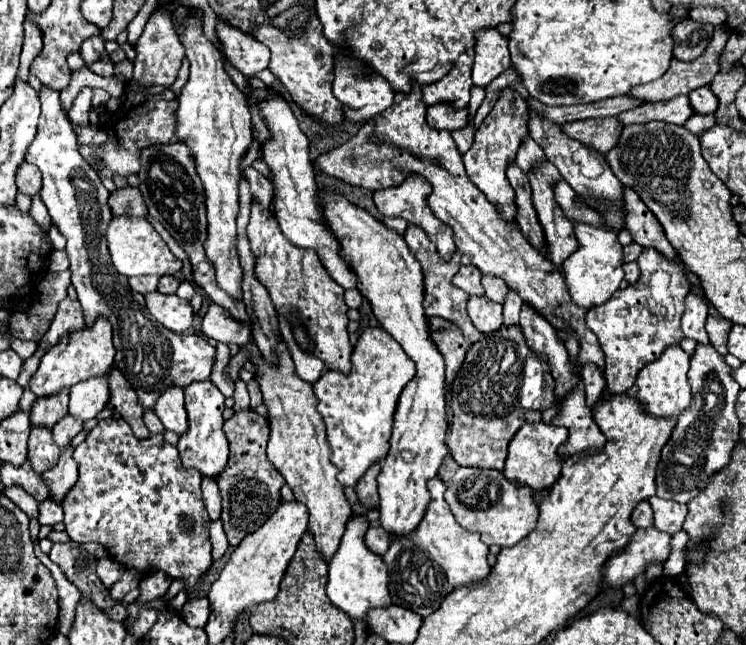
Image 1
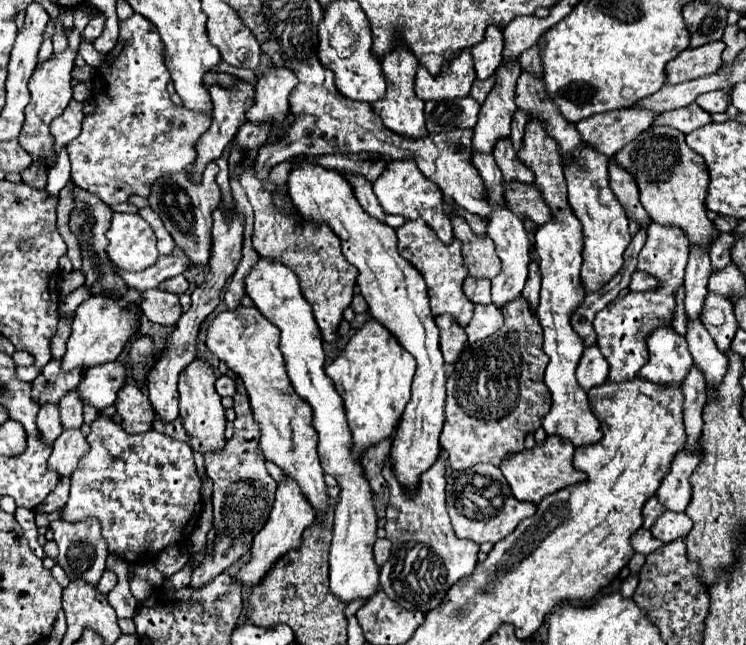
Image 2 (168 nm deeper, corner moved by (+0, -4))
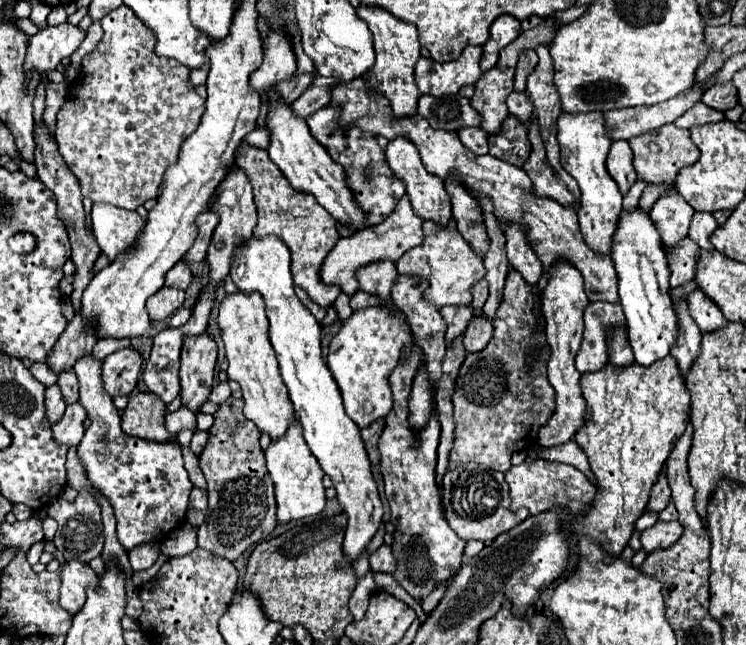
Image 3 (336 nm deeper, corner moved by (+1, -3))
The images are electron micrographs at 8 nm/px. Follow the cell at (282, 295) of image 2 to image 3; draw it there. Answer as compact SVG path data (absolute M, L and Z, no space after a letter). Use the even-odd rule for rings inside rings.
M251 236L235 248L229 276L235 286L249 294L253 290L261 292L265 300L265 314L269 318L269 338L277 352L281 378L289 390L289 398L295 408L295 416L303 424L303 434L309 450L319 460L323 472L333 480L337 490L337 500L343 512L349 516L343 552L349 562L359 556L369 540L375 536L383 506L375 480L371 476L371 462L367 458L365 446L361 442L359 426L345 414L341 392L333 380L327 364L321 356L321 328L315 316L299 302L293 290L291 278L291 256L285 242L277 236Z

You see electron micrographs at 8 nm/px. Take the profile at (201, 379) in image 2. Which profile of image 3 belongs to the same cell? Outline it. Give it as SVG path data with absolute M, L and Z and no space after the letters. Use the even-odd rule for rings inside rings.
M203 332L201 336L187 336L181 350L181 400L193 412L199 412L199 406L207 402L213 370L217 362L217 344Z

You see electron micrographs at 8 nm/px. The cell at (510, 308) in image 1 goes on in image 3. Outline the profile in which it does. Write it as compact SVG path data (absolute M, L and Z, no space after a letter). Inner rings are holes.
M465 128L457 130L459 140L473 152L473 154L487 154L489 144L487 144L487 134L483 134L483 128Z

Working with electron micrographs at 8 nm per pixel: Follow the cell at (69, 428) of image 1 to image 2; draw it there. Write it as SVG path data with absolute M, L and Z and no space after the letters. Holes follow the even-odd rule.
M70 391L68 395L64 395L64 399L58 403L58 409L60 409L62 429L80 429L84 425L82 405L76 391Z

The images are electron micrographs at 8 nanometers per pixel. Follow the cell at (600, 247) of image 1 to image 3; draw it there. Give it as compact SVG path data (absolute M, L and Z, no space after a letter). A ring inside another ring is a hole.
M561 112L557 122L557 140L561 146L561 162L563 168L577 180L581 190L581 204L577 210L581 234L587 246L599 254L609 254L611 250L611 234L617 228L623 194L619 192L617 182L609 176L605 160L607 150L611 146L611 138L607 138L607 128L603 126L603 114L567 114Z

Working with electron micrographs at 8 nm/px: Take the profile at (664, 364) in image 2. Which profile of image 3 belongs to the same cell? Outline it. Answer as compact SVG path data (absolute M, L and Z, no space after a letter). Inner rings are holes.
M639 206L631 212L623 210L619 216L619 228L613 234L611 260L619 276L619 298L627 318L629 342L635 354L635 362L641 366L651 366L669 354L669 348L677 338L677 318L671 308L669 296L669 268L667 258L661 248L659 232L649 218L649 212Z

